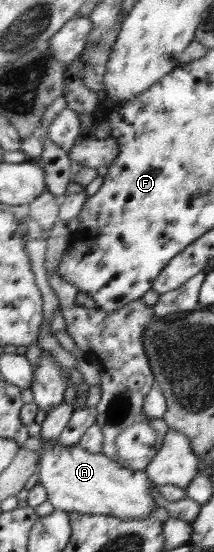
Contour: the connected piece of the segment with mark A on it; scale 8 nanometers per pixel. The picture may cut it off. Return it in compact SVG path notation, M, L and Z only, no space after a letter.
M42 438L34 481L42 483L48 489L51 503L56 509L91 514L114 514L124 519L146 518L152 514L152 508L157 505L151 495L154 484L148 479L145 469L134 471L108 454L89 451L81 444L67 447L61 439L46 441Z

